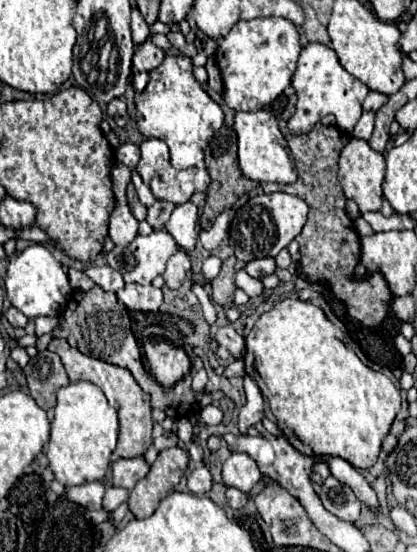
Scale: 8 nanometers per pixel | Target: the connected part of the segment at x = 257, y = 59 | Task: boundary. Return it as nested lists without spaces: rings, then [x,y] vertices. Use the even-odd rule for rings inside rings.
[[[256,17],[238,21],[228,35],[218,39],[216,61],[222,71],[224,103],[234,111],[258,111],[272,103],[292,79],[296,71],[300,41],[296,27],[284,17]]]

